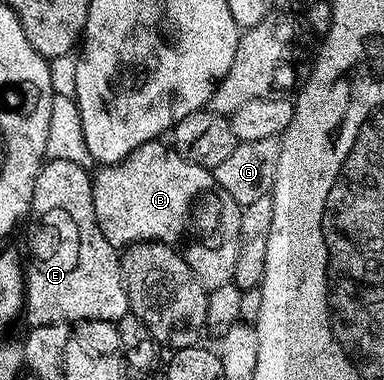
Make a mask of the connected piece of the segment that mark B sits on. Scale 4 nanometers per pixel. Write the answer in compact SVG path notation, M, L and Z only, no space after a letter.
M162 139L145 142L121 162L100 167L99 173L94 173L91 189L97 226L101 226L101 234L105 234L107 241L117 250L125 249L130 244L139 244L143 240L157 240L174 245L175 240L181 239L187 228L187 215L190 214L195 199L202 192L215 188L212 169L197 166L197 162L189 162L189 158L181 158L174 146L167 145L166 148L163 143Z

